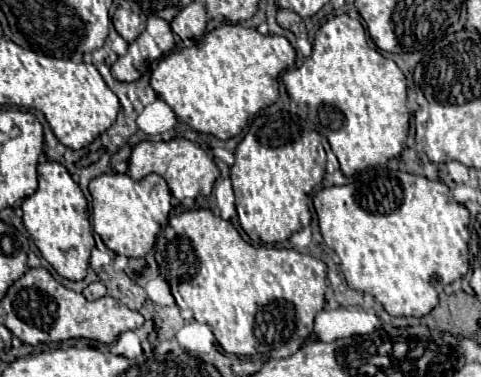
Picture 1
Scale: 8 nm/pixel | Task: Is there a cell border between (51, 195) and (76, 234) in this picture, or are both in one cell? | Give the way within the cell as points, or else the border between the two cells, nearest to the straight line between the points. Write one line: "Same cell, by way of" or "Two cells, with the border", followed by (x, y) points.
Same cell, by way of (40, 204), (51, 239)

